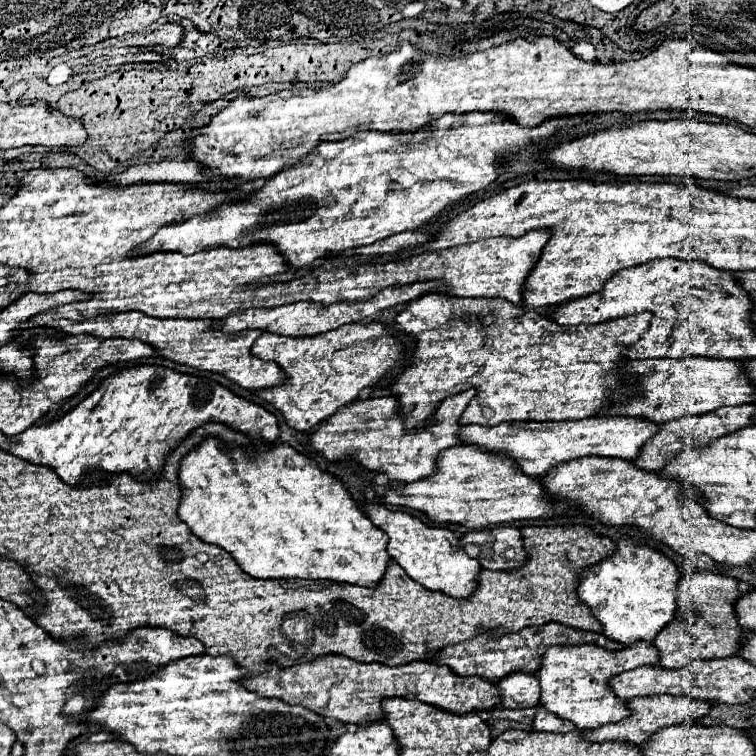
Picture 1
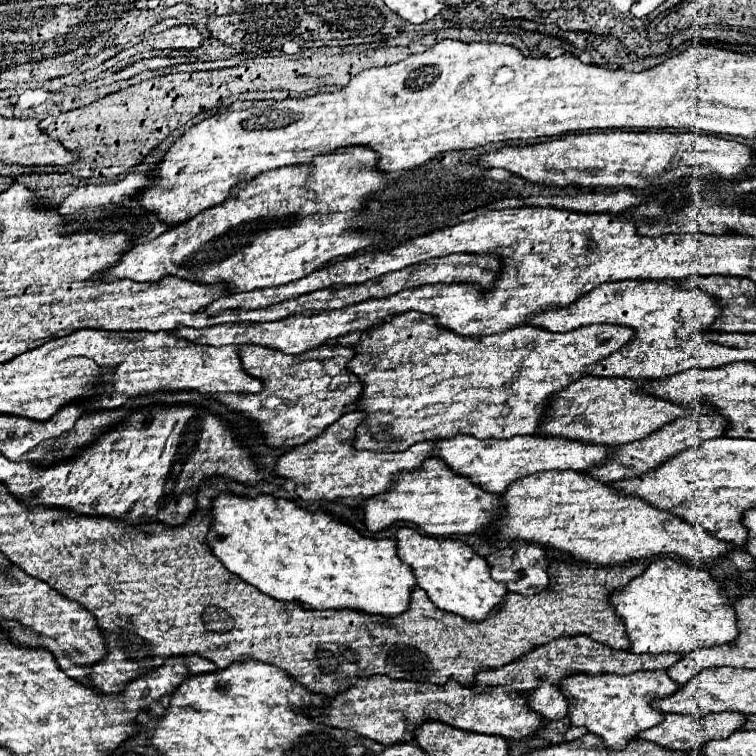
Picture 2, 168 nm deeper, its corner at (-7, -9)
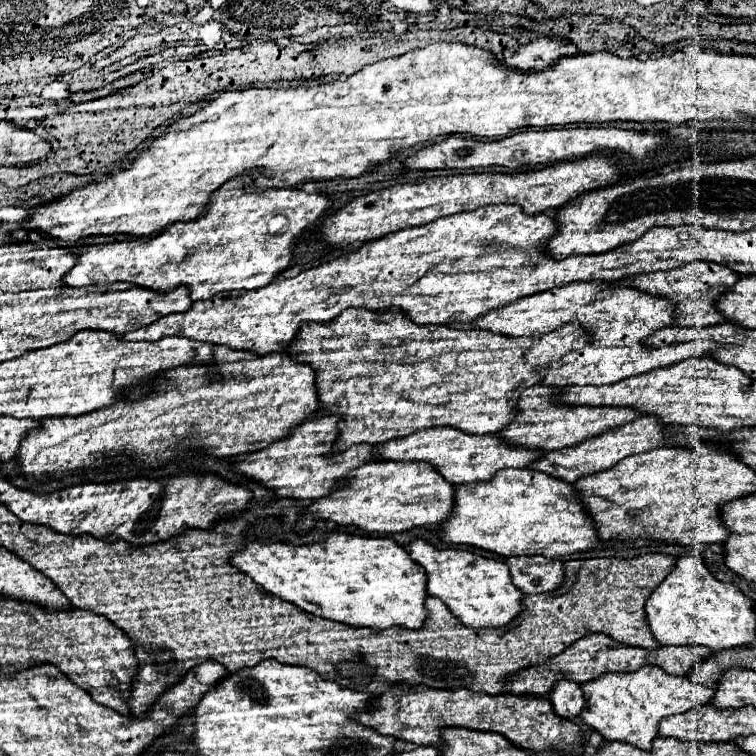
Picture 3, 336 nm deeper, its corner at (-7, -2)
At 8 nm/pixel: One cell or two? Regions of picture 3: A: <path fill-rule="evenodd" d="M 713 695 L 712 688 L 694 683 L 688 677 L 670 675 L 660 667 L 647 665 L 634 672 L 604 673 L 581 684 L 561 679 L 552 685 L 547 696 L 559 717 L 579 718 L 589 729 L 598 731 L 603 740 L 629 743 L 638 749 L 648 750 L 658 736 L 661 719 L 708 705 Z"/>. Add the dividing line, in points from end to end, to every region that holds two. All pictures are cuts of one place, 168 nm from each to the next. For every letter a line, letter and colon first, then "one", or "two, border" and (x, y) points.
A: two, border (580, 684), (584, 703), (579, 717)

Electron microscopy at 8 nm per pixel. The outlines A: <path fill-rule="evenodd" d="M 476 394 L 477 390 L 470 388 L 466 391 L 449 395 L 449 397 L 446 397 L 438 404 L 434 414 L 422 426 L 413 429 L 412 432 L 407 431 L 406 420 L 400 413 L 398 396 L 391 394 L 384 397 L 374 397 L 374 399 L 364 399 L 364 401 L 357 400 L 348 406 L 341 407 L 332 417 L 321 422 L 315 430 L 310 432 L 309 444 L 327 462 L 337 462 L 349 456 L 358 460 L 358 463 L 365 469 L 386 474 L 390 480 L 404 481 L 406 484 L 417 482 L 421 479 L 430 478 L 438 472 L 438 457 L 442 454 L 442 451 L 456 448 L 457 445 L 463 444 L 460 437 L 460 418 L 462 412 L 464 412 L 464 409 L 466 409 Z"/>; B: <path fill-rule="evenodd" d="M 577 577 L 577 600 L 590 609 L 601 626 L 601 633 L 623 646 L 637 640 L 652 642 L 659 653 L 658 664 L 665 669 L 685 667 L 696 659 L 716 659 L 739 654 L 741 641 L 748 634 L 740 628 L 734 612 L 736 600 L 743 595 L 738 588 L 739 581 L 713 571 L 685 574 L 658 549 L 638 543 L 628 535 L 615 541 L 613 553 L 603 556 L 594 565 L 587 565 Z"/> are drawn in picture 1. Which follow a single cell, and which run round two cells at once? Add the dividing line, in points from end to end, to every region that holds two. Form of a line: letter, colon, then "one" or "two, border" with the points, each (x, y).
A: one
B: two, border (682, 572), (676, 582), (677, 594), (674, 616), (655, 635), (652, 641)

